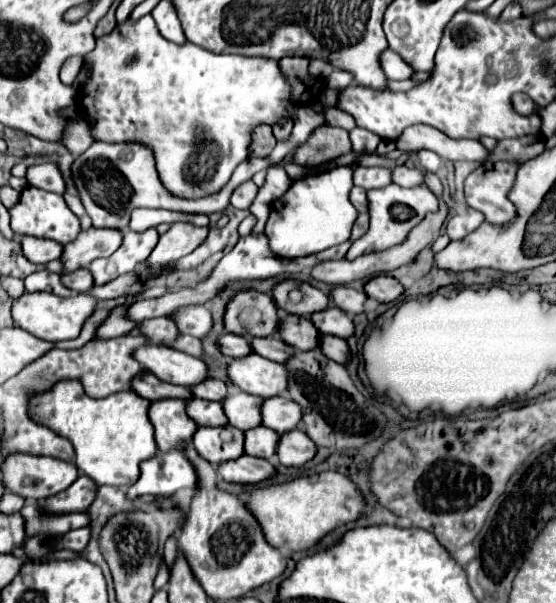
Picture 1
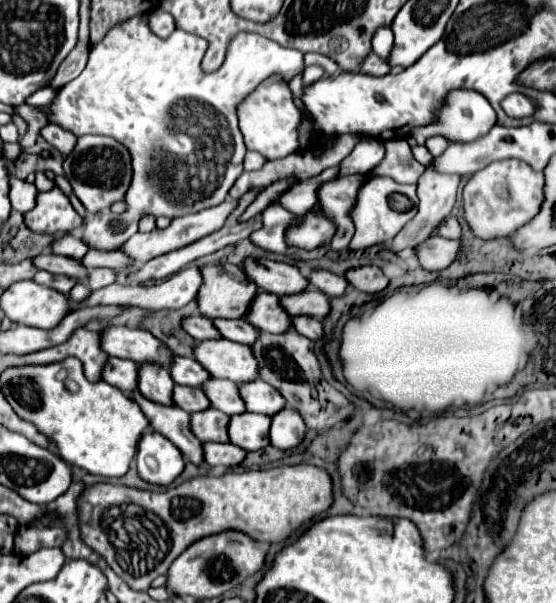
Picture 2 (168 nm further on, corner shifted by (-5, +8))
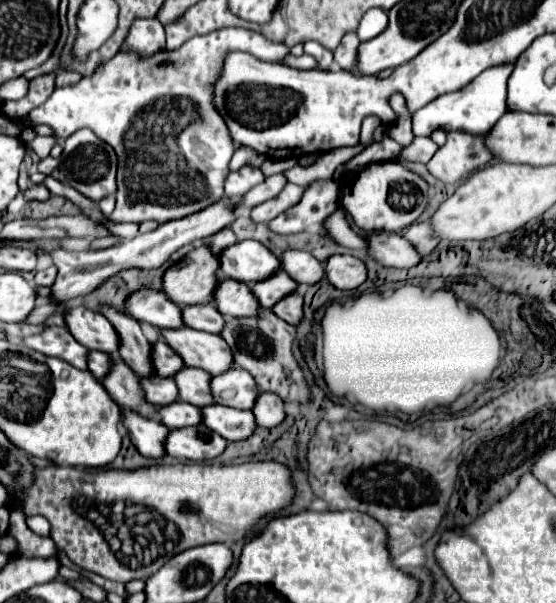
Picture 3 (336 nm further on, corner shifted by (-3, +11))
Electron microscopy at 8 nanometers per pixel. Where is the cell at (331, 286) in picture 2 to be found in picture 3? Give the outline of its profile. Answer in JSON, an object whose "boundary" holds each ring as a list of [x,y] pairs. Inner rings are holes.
{"boundary":[[[287,250],[283,256],[283,270],[299,284],[317,284],[325,278],[325,270],[321,268],[319,260],[313,258],[309,252],[301,250]]]}

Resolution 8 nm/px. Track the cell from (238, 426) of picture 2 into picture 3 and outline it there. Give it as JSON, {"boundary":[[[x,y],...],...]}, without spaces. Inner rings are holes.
{"boundary":[[[221,404],[203,408],[203,424],[207,424],[207,428],[211,428],[229,442],[247,440],[257,428],[251,410],[235,410]]]}

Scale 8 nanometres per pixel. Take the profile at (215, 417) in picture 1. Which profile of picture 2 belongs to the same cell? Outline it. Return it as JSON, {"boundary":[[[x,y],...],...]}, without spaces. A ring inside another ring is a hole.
{"boundary":[[[175,385],[173,389],[173,401],[177,407],[181,407],[183,411],[205,411],[209,409],[209,401],[205,397],[205,393],[201,389],[195,387],[183,387],[183,385]]]}

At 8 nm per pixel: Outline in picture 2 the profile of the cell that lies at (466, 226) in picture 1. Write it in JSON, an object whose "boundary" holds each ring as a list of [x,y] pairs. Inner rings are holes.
{"boundary":[[[447,217],[435,231],[435,235],[439,237],[445,237],[445,239],[457,239],[461,235],[461,227],[459,227],[459,221],[455,217]]]}

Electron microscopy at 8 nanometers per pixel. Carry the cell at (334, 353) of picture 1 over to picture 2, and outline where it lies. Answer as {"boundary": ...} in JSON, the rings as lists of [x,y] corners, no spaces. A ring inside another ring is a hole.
{"boundary":[[[297,315],[291,319],[291,325],[295,331],[299,331],[301,335],[305,335],[311,341],[317,341],[319,337],[323,337],[323,327],[319,319],[313,317],[305,317],[305,315]]]}

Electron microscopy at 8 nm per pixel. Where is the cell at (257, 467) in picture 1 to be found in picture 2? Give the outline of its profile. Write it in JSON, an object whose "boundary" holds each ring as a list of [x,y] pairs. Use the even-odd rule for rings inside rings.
{"boundary":[[[205,443],[203,451],[205,451],[205,463],[211,467],[215,465],[235,467],[245,459],[245,451],[231,443]]]}

